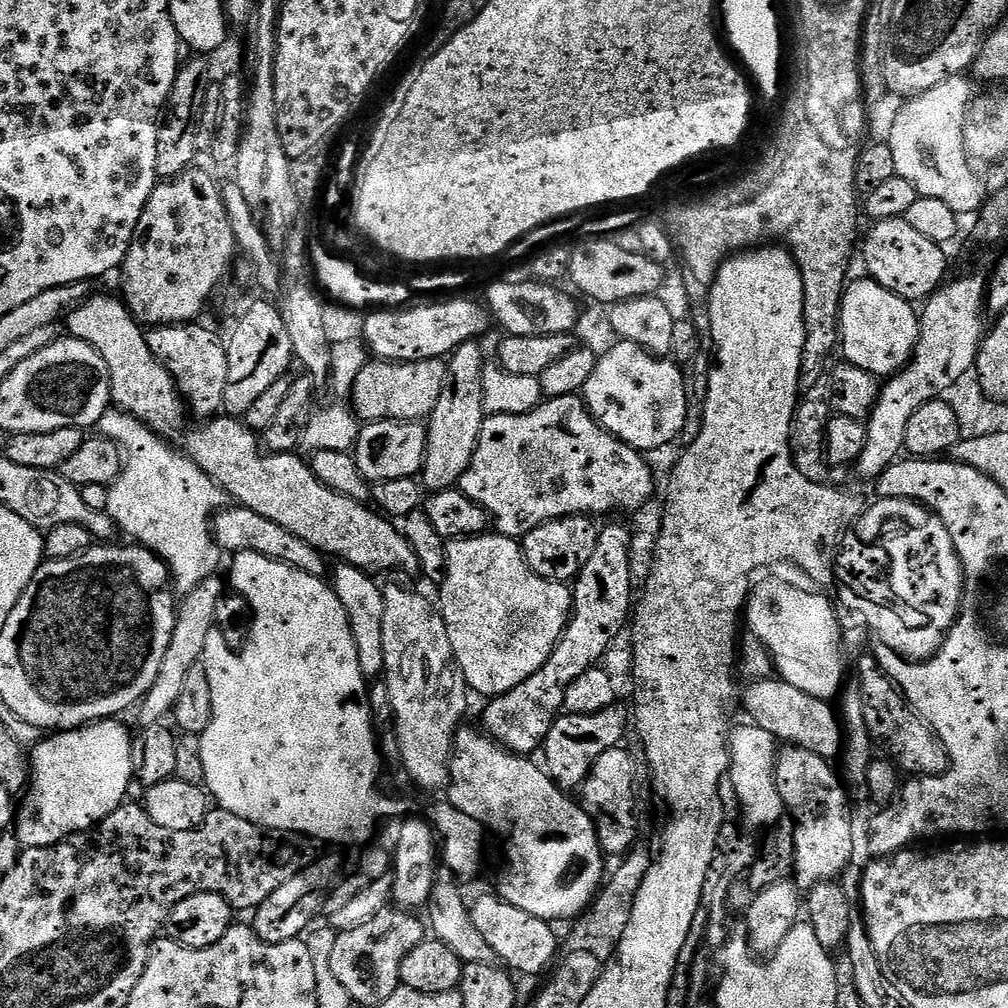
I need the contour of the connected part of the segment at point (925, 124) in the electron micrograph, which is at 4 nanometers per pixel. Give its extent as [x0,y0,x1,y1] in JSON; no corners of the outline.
[890,75,986,214]

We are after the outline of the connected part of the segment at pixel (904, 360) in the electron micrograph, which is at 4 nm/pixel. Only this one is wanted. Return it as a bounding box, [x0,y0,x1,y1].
[839,278,920,378]

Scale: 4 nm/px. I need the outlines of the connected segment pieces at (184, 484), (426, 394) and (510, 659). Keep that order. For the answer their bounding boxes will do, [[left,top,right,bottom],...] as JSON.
[[98,406,225,593],[350,359,448,421],[438,534,572,698]]

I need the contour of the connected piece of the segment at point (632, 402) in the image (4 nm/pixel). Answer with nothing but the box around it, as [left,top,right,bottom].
[582,340,689,454]

